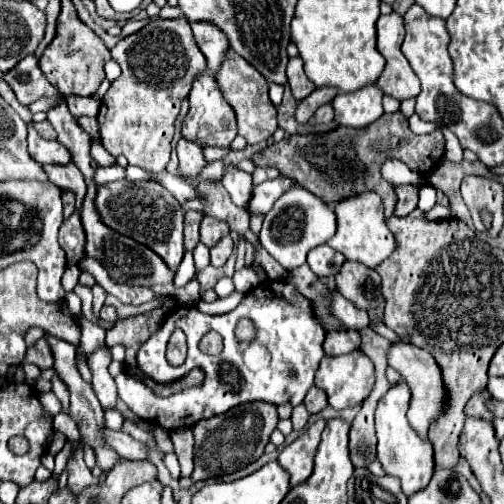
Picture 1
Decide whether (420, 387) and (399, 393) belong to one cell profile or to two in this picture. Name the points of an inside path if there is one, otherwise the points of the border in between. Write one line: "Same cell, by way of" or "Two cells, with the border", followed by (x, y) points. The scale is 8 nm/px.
Two cells, with the border (402, 380), (406, 381), (411, 392), (410, 407), (407, 413), (409, 423), (422, 438), (428, 438)

